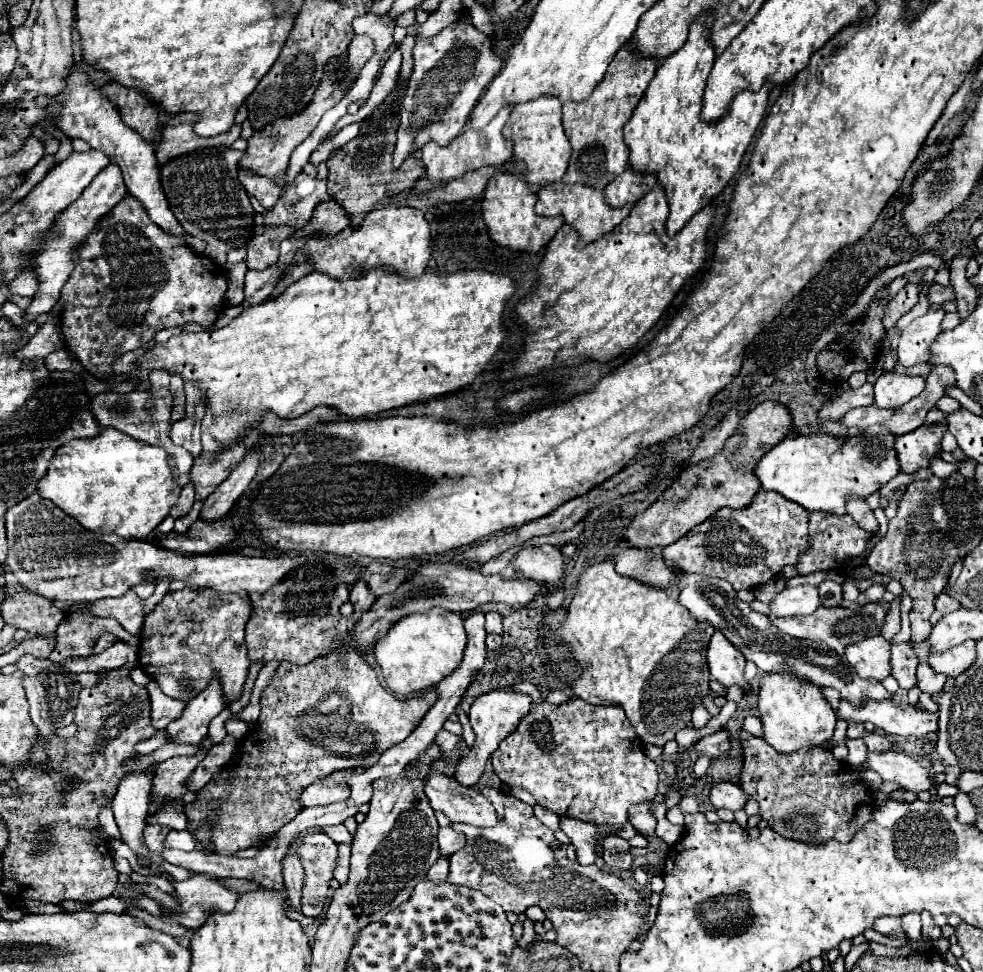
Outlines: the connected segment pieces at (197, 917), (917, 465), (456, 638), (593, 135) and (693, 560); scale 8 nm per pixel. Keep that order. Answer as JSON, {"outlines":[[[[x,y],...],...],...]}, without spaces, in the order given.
{"outlines":[[[[194,873],[186,881],[174,881],[176,895],[182,913],[176,915],[186,929],[198,929],[206,923],[212,911],[230,913],[238,903],[238,893],[230,891],[218,877]]],[[[946,419],[940,423],[924,423],[916,431],[908,435],[900,435],[896,439],[896,451],[902,473],[916,473],[922,467],[928,467],[932,459],[942,453],[942,437],[948,431]]],[[[440,607],[428,613],[416,613],[400,619],[386,637],[380,637],[374,647],[374,659],[382,669],[388,687],[396,695],[410,695],[438,685],[456,667],[460,667],[466,647],[464,619],[458,613]]],[[[622,47],[614,61],[610,63],[604,79],[596,85],[592,97],[584,103],[564,103],[562,105],[562,125],[566,131],[566,137],[570,139],[572,145],[572,157],[570,157],[570,167],[566,171],[566,175],[562,177],[564,183],[584,183],[586,187],[596,187],[596,189],[604,189],[608,183],[612,183],[612,179],[616,179],[616,175],[620,175],[620,171],[624,171],[624,167],[628,167],[628,147],[622,139],[622,127],[624,123],[632,117],[634,111],[634,103],[638,103],[648,87],[648,83],[652,81],[656,73],[656,61],[654,59],[640,59],[636,61],[630,47]]],[[[758,491],[748,507],[716,511],[688,535],[664,547],[662,555],[686,573],[726,579],[734,591],[760,587],[776,579],[786,565],[798,563],[800,553],[808,549],[808,515],[804,507],[784,499],[784,495]]]]}

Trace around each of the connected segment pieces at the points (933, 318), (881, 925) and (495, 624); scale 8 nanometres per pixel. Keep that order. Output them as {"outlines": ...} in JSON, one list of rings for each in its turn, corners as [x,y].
{"outlines":[[[[944,309],[928,311],[924,317],[914,319],[900,337],[898,343],[898,363],[904,367],[912,367],[916,363],[928,363],[928,347],[940,333],[940,321],[944,317]]],[[[880,917],[874,923],[874,929],[878,933],[882,933],[884,937],[890,937],[890,939],[904,939],[906,937],[902,923],[900,923],[900,917]]],[[[486,613],[486,631],[494,633],[494,635],[504,635],[502,615],[498,615],[498,613]]]]}

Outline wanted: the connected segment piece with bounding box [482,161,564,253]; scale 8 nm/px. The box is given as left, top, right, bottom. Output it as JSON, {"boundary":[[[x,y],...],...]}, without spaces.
{"boundary":[[[512,161],[512,169],[502,169],[492,177],[492,181],[486,187],[484,201],[482,201],[482,217],[488,227],[490,239],[496,245],[508,247],[512,251],[528,251],[538,253],[542,247],[546,247],[556,231],[562,227],[562,217],[540,217],[534,211],[536,195],[530,191],[528,183],[522,177],[522,165],[516,165]]]}

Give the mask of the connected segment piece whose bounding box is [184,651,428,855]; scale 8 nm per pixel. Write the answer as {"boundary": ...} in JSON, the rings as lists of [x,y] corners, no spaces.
{"boundary":[[[348,651],[348,655],[344,655],[344,667],[336,667],[332,655],[300,665],[298,671],[294,669],[294,663],[280,663],[274,681],[262,693],[262,713],[256,727],[242,739],[230,765],[212,779],[214,785],[206,785],[196,793],[194,803],[186,805],[188,829],[192,831],[204,823],[214,823],[212,843],[216,853],[234,855],[238,849],[246,849],[258,841],[256,833],[272,835],[292,821],[304,809],[300,803],[300,791],[304,791],[304,787],[340,769],[372,767],[386,749],[404,741],[426,713],[426,695],[404,701],[394,697],[390,691],[382,689],[376,671],[362,661],[356,651]]]}

